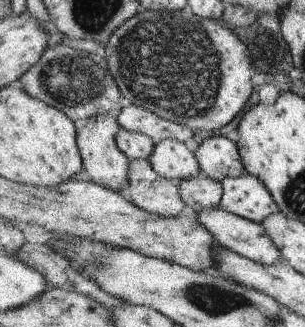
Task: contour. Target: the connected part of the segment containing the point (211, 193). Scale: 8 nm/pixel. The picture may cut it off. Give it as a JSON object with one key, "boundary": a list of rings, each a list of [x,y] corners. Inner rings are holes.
{"boundary":[[[198,175],[189,180],[181,180],[179,184],[182,201],[194,211],[219,207],[223,194],[221,182],[206,175]]]}

